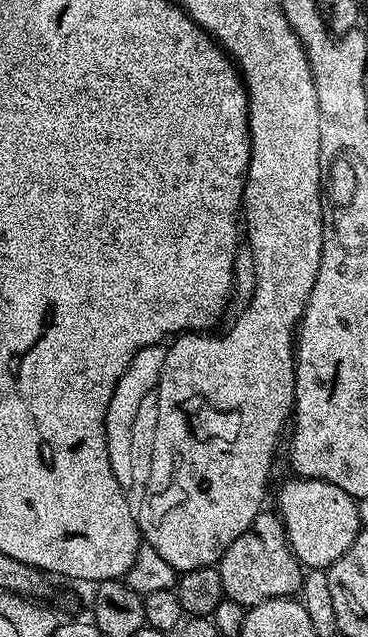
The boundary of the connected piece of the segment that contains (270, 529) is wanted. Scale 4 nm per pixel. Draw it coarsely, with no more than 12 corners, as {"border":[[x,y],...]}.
{"border":[[261,511],[218,562],[245,607],[299,594],[300,561]]}

